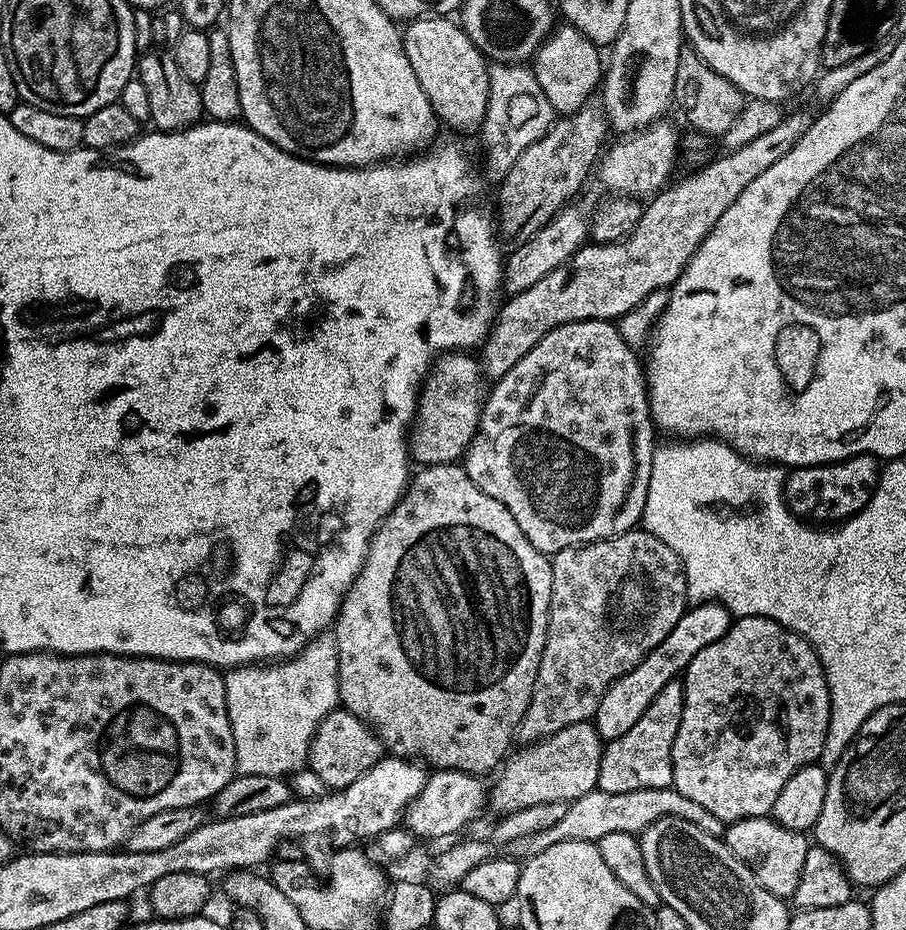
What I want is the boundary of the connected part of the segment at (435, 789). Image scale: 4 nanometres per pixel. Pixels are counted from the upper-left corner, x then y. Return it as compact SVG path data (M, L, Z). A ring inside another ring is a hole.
M441 768L429 775L427 782L422 786L422 794L410 802L404 811L403 827L412 833L413 837L424 840L440 840L443 836L455 837L483 808L490 792L479 775L453 768Z

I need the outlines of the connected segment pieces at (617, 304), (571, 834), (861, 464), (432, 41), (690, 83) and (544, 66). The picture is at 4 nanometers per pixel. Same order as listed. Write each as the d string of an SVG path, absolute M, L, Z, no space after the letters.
M785 115L774 130L710 161L681 184L673 183L657 192L644 204L638 226L634 226L625 240L616 244L585 243L567 264L558 266L558 270L550 270L550 274L534 282L530 290L508 296L501 303L496 321L478 352L485 377L492 382L502 379L529 350L546 338L546 334L550 334L550 330L558 326L583 320L616 322L634 310L646 294L654 294L654 290L663 288L671 289L698 246L702 246L706 234L710 234L718 218L730 210L730 202L734 202L734 198L738 198L738 194L742 194L742 190L746 190L758 174L770 170L782 154L790 154L809 123L809 117Z
M675 786L626 790L626 794L606 794L597 790L571 801L565 816L559 822L554 822L554 826L546 826L546 830L538 830L534 834L511 841L510 852L516 858L531 858L558 842L597 842L606 834L639 834L646 826L658 822L658 818L663 816L682 818L682 822L694 822L698 830L706 830L706 834L716 836L716 822L719 820L716 815L710 814L710 810L706 810L700 803L686 798L686 794L682 794Z
M867 454L852 456L848 460L839 460L837 464L815 464L813 468L793 468L787 473L784 481L784 500L797 516L807 518L809 521L843 522L849 520L854 514L858 514L866 506L866 502L872 497L873 488L876 487L880 470L881 465L877 457Z
M423 16L421 20L411 21L403 29L406 58L410 58L410 66L414 66L414 74L418 82L422 82L422 90L426 90L426 98L430 98L430 106L434 110L437 121L456 132L479 133L482 122L486 118L486 102L490 90L488 78L489 61L470 42L455 19L447 16Z
M691 50L681 51L678 58L672 98L675 107L677 109L680 107L681 114L688 119L688 124L692 127L689 129L708 138L711 136L723 137L724 132L730 130L730 126L734 126L734 118L738 118L738 114L742 114L746 103L746 97L738 90L738 86L734 86L726 78L722 78L722 74L710 70L710 66L706 66L702 62L702 58L698 58L696 53Z
M564 22L561 25L540 45L530 67L538 78L538 86L542 86L546 102L550 102L553 113L569 116L585 107L595 92L597 95L602 84L602 56L600 60L601 49L590 42L586 34L582 34L570 23Z

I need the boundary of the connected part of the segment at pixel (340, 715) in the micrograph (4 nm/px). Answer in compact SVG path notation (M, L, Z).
M337 706L316 727L312 745L308 751L307 767L322 778L328 790L345 788L354 782L354 778L362 778L370 766L382 759L382 745L379 736L368 725L363 724L354 714Z

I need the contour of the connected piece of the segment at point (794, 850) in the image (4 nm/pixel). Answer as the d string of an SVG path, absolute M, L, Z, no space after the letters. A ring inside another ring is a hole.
M755 816L731 821L725 827L722 839L730 851L747 866L750 874L754 874L756 883L775 896L795 897L798 878L802 878L802 866L806 863L810 847L809 837L805 833L786 830L786 826L768 816Z

